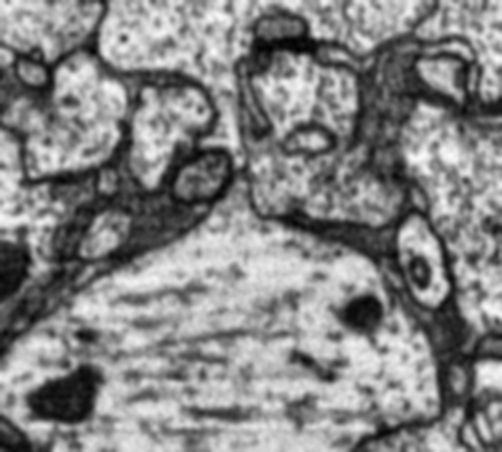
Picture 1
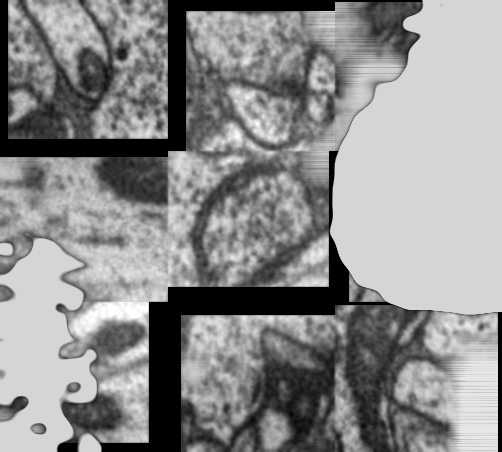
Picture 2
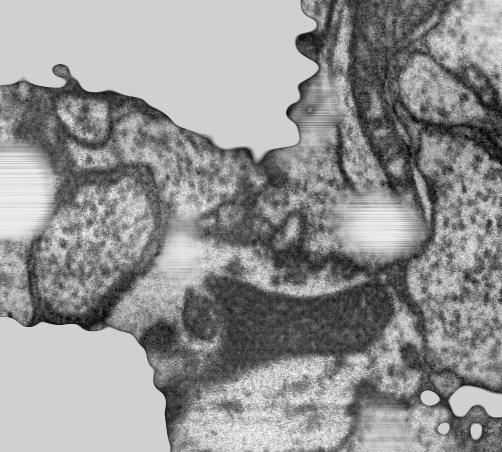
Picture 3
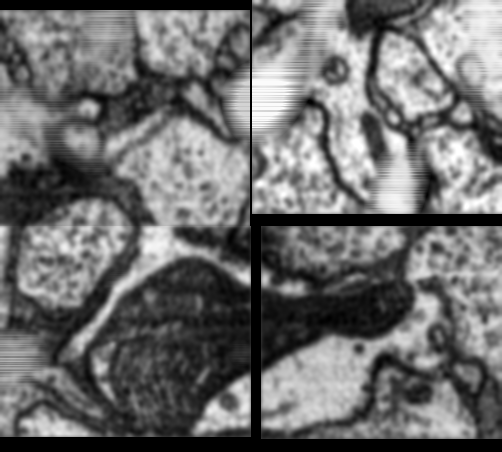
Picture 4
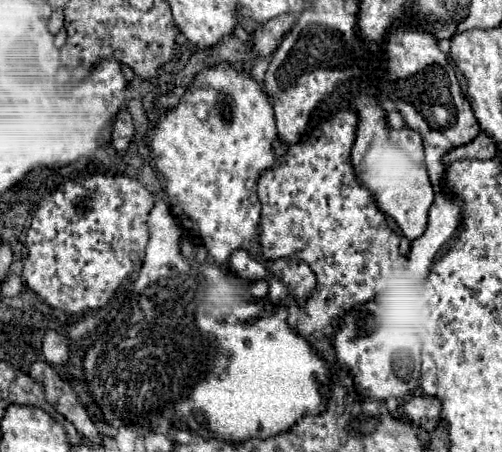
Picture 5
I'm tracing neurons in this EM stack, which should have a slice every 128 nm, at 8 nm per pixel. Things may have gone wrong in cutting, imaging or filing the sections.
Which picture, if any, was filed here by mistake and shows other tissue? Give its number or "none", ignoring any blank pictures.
none

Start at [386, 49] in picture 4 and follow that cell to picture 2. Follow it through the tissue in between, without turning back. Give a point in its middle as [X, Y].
[430, 389]

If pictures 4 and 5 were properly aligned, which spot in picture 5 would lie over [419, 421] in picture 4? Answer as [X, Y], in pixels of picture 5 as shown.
[378, 447]

